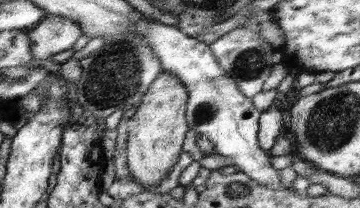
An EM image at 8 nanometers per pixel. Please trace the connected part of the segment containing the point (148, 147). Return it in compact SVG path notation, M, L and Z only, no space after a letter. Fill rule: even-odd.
M161 72L152 81L148 90L142 95L135 115L133 126L127 134L127 167L134 181L142 187L154 187L161 184L177 164L186 133L189 131L188 119L185 117L189 104L189 90L185 83L176 76Z

